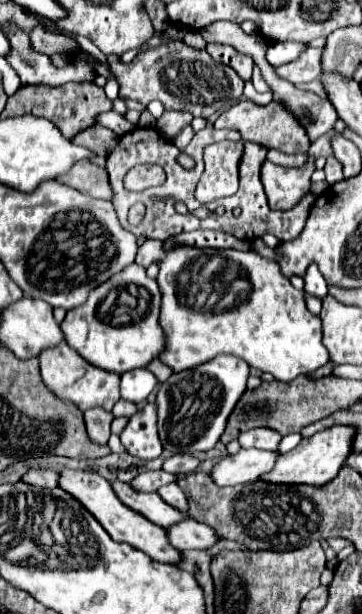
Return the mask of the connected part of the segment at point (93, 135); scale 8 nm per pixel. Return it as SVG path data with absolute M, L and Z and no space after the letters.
M97 124L97 126L91 126L89 130L83 130L81 134L77 134L71 142L77 146L83 146L83 148L89 148L95 156L105 158L105 156L109 156L109 150L113 150L119 144L119 136L113 130Z

